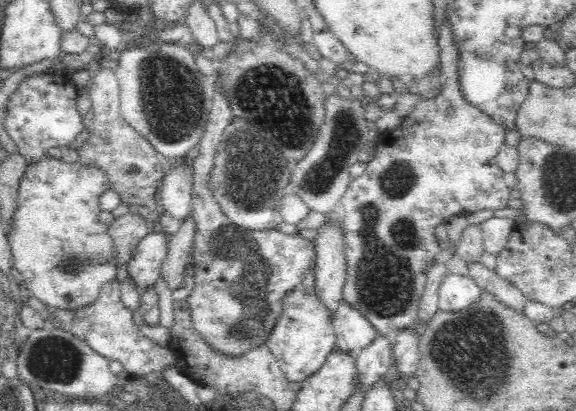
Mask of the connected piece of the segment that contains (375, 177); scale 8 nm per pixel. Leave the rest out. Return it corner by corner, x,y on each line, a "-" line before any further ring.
447,23
441,27
440,50
442,51
442,70
444,70
446,75
446,89
444,93
432,102
418,102
415,104
413,112
411,112
408,117
404,118
400,127
392,132
392,139
386,143
377,143
376,153
374,153
374,157
366,163
365,171
356,178
351,178
348,190
339,208
342,213
338,227
341,233
340,242
342,242
340,252
342,252
344,263
346,264
346,279
343,285
342,301
346,303
347,306
358,311
362,317
366,318
366,321
370,322
370,325
374,327
379,337
384,337
391,341
396,338
396,335
400,334
402,330
408,330
416,324
418,302
425,288
426,278
424,277
424,271
432,259
434,259
434,256
441,251
440,243
436,240
436,236
434,236
435,227
440,225
440,223
447,223
449,219
454,216
466,216
487,209
493,212
504,209
507,207
508,201
510,200
510,188
507,186
504,179
505,171
496,161
496,156
500,148
505,144
506,129
494,123
490,117
482,114
482,111
479,111
477,107
470,106
470,103
466,102
464,95
459,91
456,68
457,51
452,47
450,41
450,28
448,28

